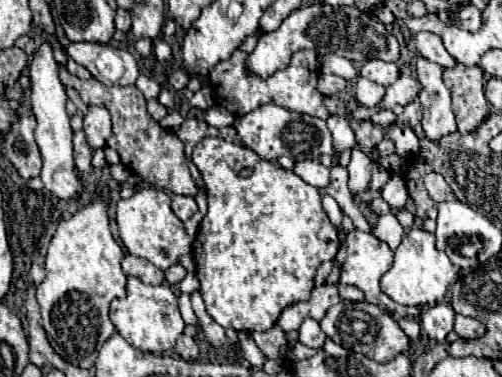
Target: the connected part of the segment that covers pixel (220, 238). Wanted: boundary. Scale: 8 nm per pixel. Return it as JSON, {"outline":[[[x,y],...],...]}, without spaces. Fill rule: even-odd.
{"outline":[[[208,136],[194,146],[192,162],[204,178],[208,196],[208,212],[204,214],[200,230],[192,242],[196,278],[200,280],[206,310],[224,328],[234,328],[238,332],[266,332],[276,324],[286,306],[310,298],[316,268],[326,260],[334,260],[340,248],[338,230],[332,226],[322,208],[318,188],[298,178],[292,170],[284,170],[276,162],[262,160],[246,146]],[[246,166],[254,168],[254,174],[248,178],[238,176],[238,172]]]}

